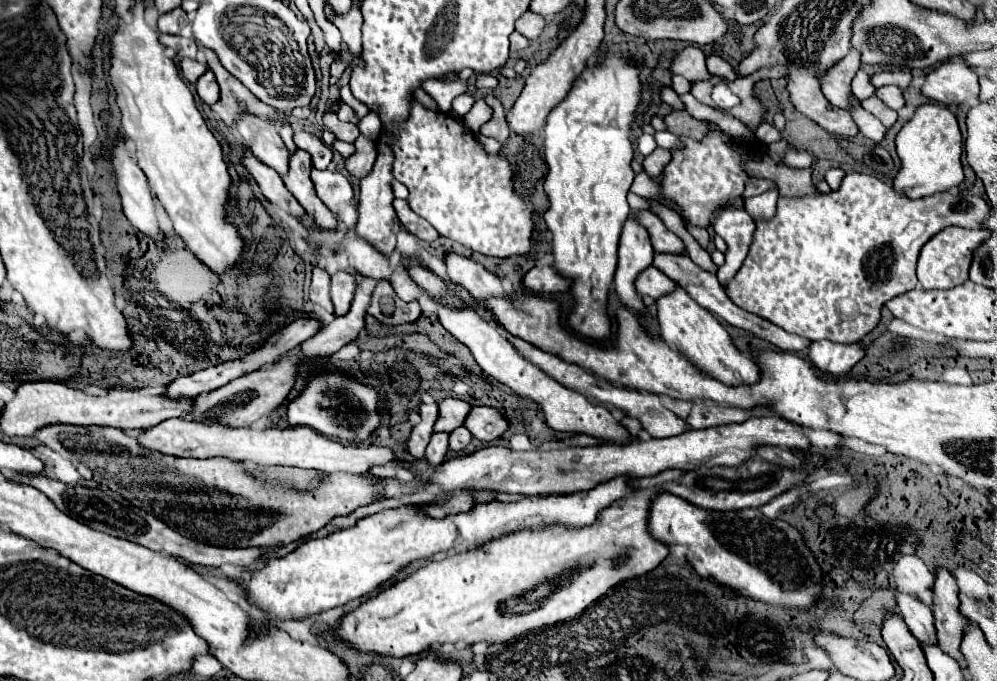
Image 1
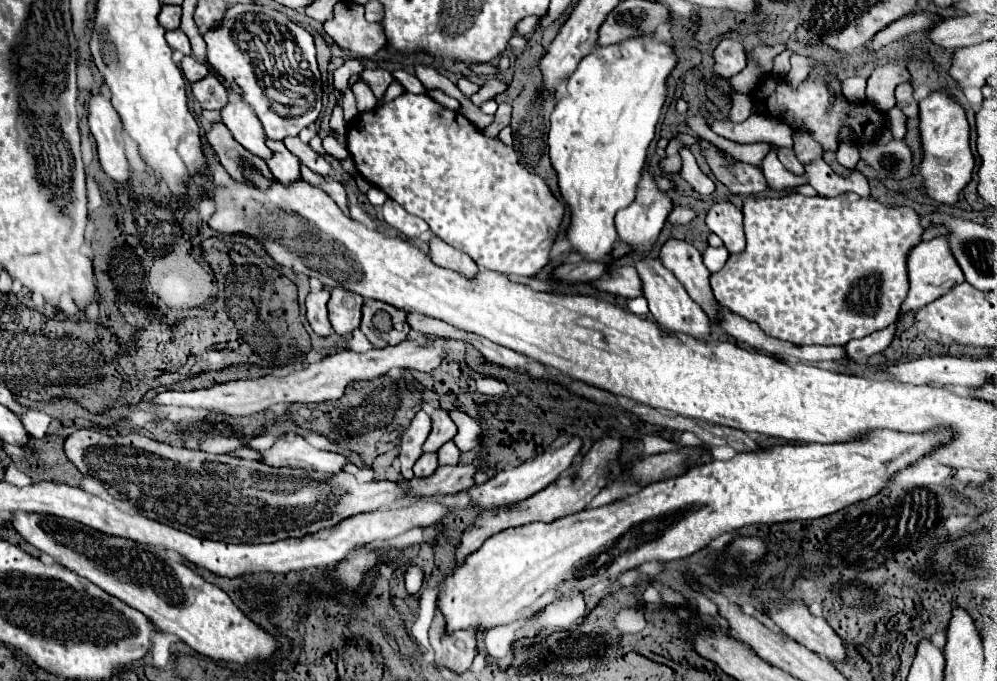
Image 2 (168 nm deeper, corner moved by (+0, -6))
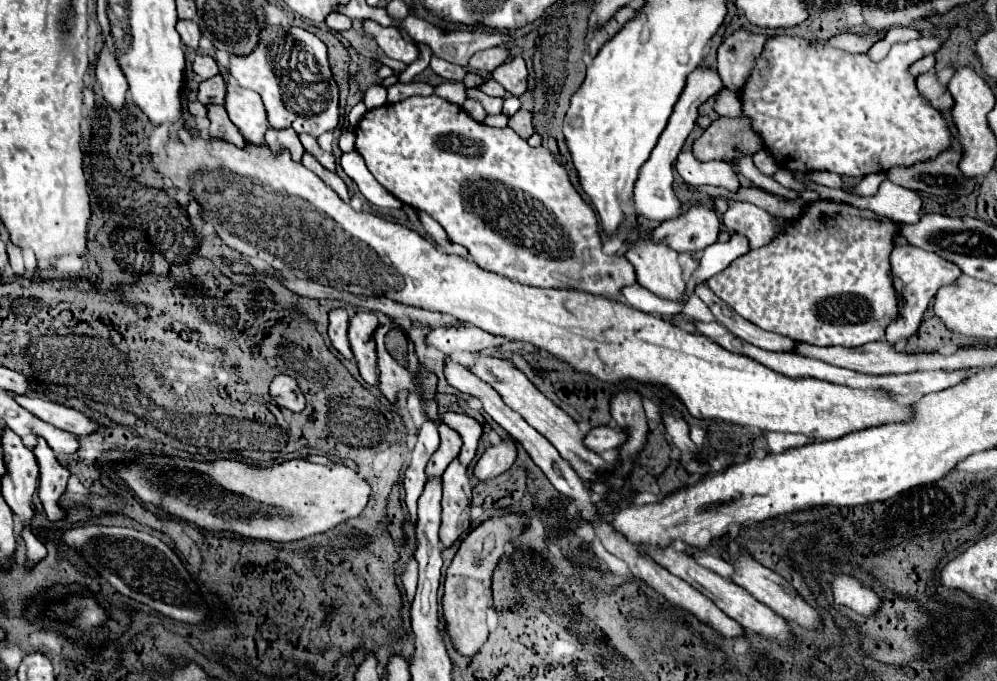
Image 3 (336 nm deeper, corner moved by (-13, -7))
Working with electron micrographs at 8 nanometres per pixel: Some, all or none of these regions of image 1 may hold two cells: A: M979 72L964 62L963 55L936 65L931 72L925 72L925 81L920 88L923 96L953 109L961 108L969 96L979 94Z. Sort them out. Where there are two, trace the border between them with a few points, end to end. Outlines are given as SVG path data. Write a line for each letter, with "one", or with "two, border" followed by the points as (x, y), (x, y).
A: one

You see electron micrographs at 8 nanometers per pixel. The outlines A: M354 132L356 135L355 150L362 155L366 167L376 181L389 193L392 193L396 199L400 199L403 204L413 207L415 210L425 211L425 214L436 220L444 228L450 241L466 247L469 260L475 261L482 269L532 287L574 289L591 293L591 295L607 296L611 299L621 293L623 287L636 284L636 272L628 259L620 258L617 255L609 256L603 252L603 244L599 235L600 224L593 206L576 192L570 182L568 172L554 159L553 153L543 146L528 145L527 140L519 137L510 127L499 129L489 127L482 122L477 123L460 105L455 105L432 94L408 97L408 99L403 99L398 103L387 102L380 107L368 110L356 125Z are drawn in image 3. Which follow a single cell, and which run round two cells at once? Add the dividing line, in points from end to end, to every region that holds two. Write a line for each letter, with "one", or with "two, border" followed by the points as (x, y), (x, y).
A: one

